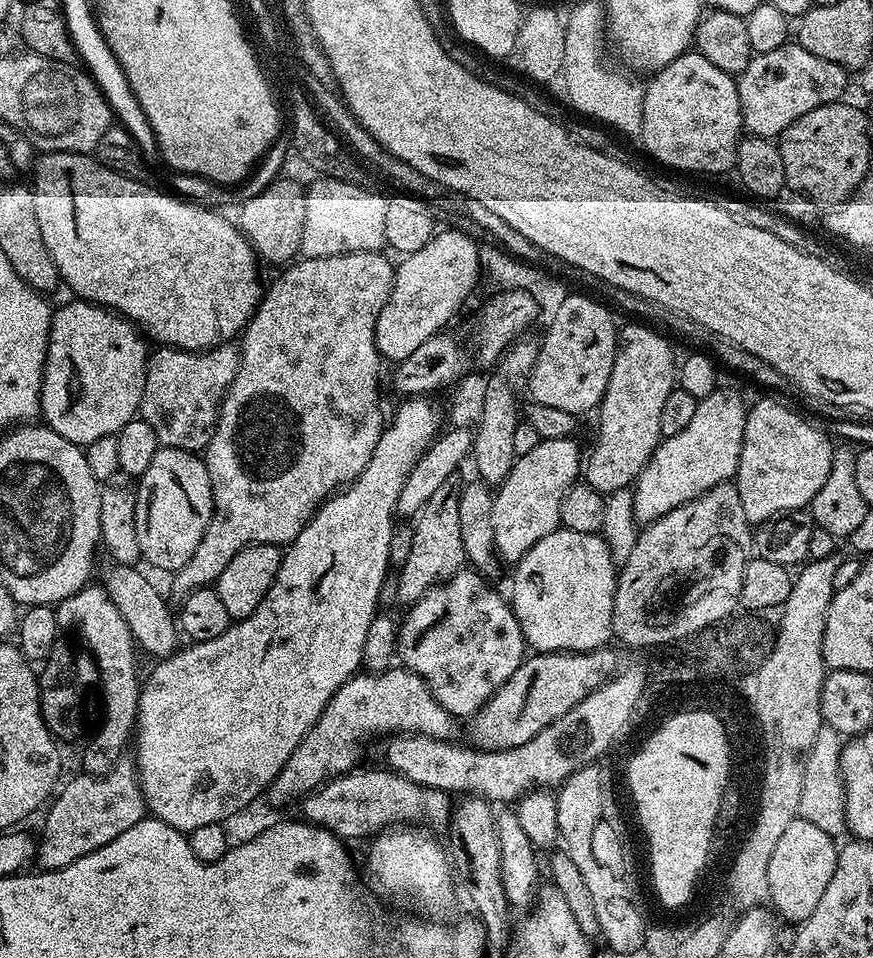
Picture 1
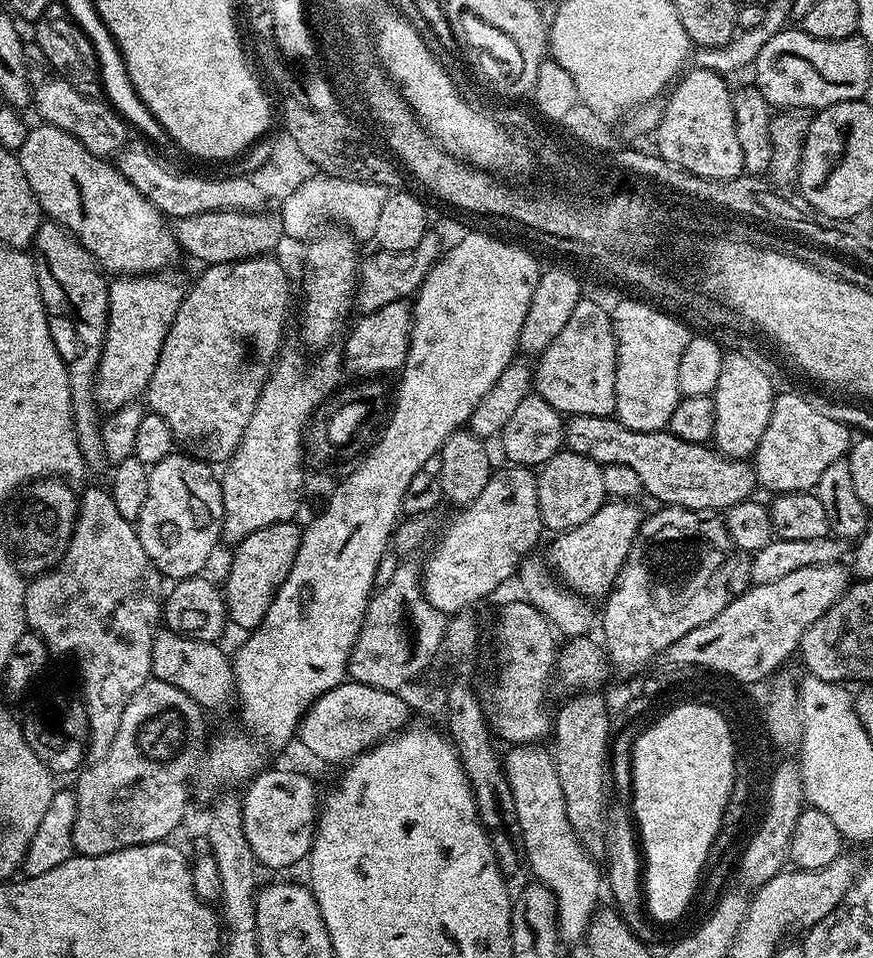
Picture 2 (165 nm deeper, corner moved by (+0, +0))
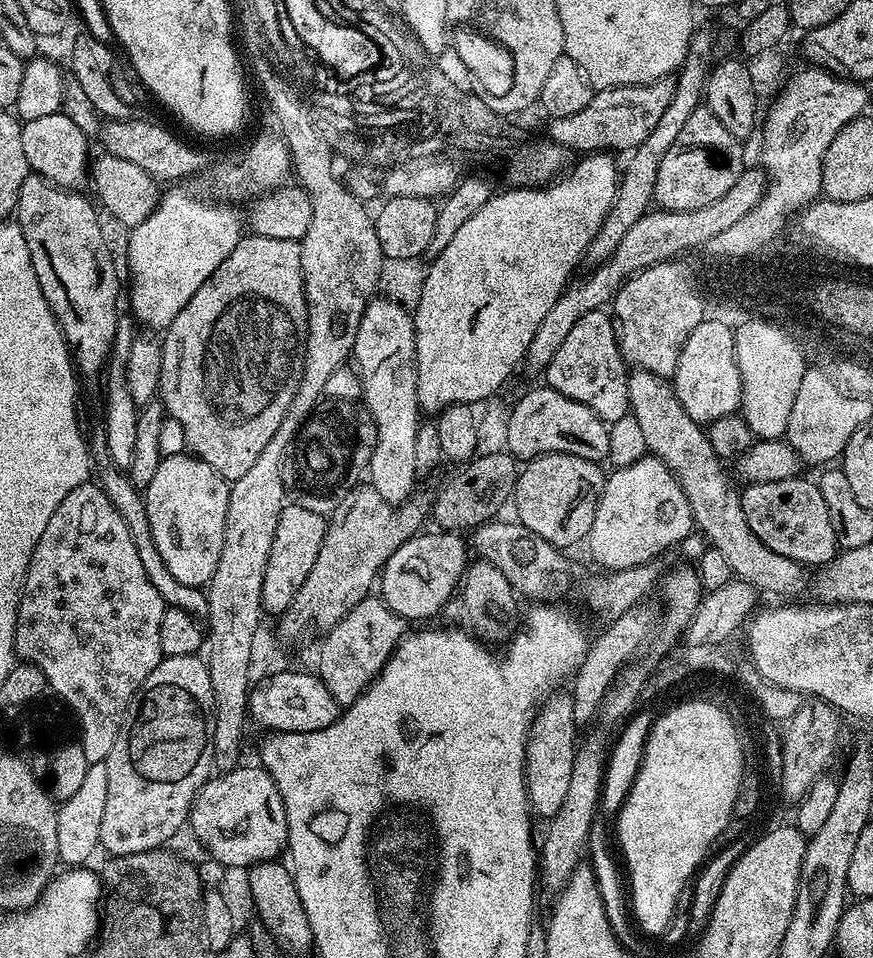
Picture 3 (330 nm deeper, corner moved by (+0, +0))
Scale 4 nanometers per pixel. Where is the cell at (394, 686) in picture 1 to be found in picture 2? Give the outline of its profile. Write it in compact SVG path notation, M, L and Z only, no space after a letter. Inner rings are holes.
M539 743L517 744L507 749L508 753L502 756L502 765L508 777L509 788L513 794L514 810L520 826L520 840L523 844L523 855L526 864L532 867L537 881L551 890L556 899L556 927L560 930L561 941L585 939L588 924L592 921L592 913L597 911L596 899L600 896L602 888L602 872L594 857L584 851L578 842L574 830L570 826L570 818L566 818L566 798L562 794L562 782L558 782L558 770L552 761L552 753L547 747Z

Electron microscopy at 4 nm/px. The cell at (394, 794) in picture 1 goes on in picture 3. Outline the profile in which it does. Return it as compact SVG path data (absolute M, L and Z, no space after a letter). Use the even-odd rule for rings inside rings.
M241 766L209 778L194 798L187 823L200 844L220 864L247 870L263 860L275 860L288 846L288 823L282 794L263 767Z

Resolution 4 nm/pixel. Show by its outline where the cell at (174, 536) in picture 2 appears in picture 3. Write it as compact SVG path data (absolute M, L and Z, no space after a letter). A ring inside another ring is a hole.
M185 454L163 457L150 486L143 489L146 514L150 518L150 530L154 534L154 546L158 546L162 562L166 564L174 578L188 587L203 589L211 582L212 575L218 566L226 526L229 487L229 481L218 475L210 466L206 466L206 462L191 454Z

